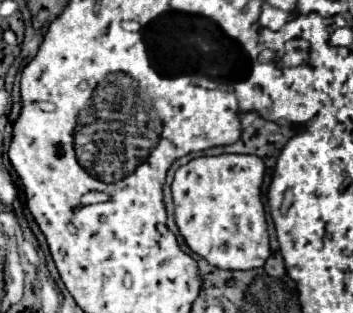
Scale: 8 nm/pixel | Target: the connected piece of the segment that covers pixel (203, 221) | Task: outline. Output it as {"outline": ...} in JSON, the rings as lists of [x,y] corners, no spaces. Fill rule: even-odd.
{"outline":[[[223,154],[223,156],[201,156],[181,166],[175,172],[171,192],[175,202],[175,224],[185,244],[205,258],[211,266],[221,270],[249,270],[263,266],[269,258],[269,236],[265,210],[261,202],[261,182],[265,174],[265,164],[257,156],[243,154]]]}

